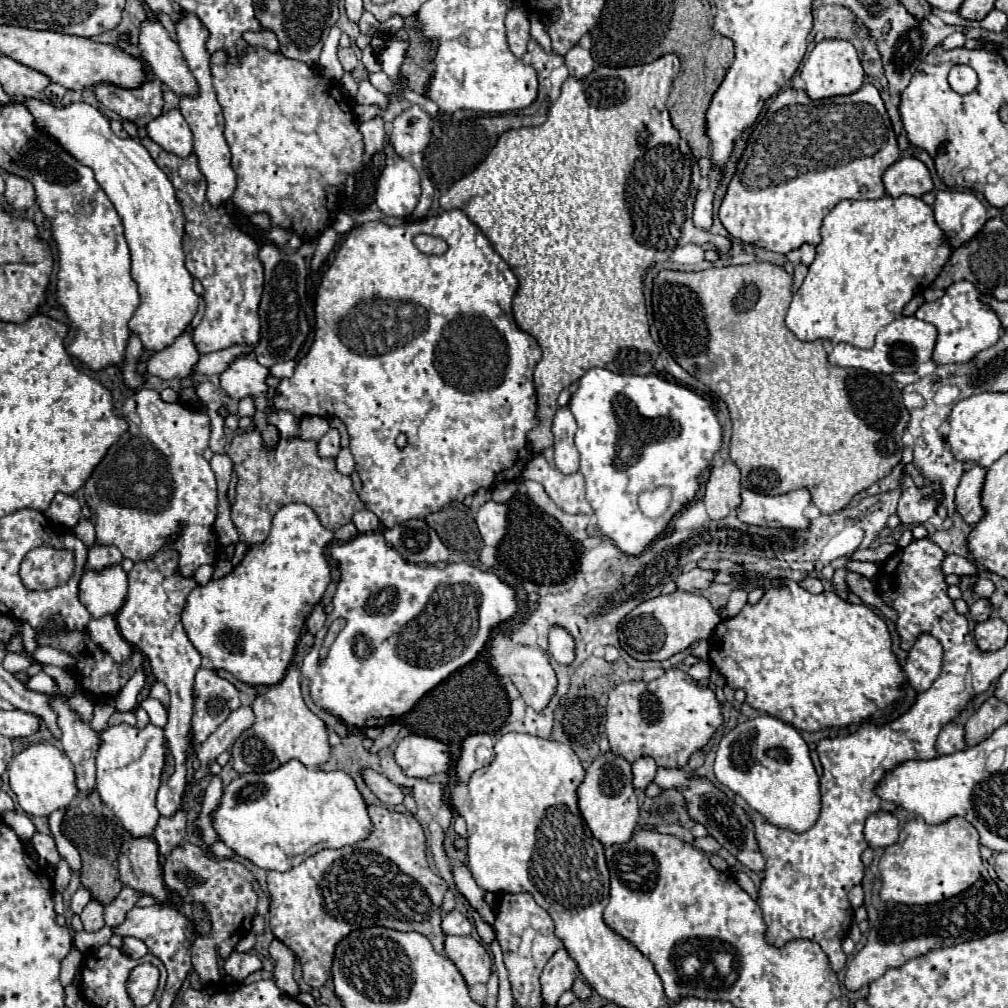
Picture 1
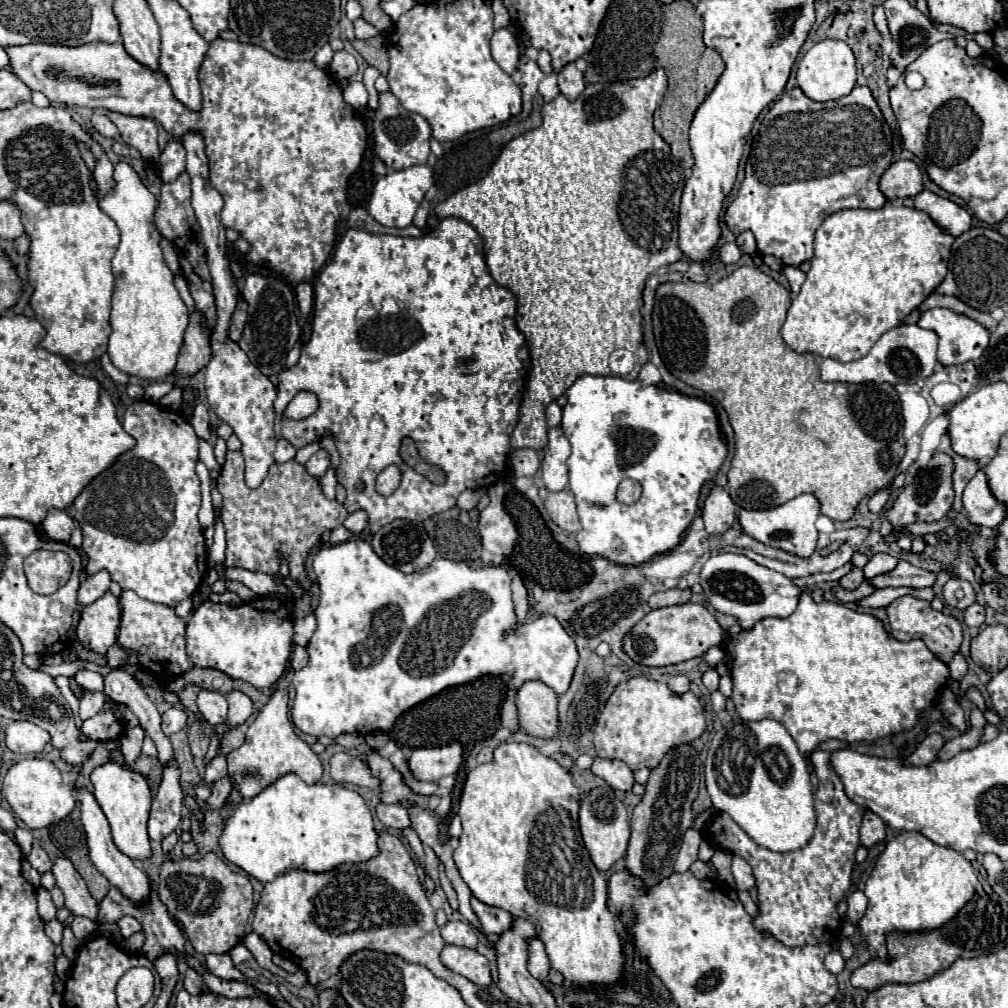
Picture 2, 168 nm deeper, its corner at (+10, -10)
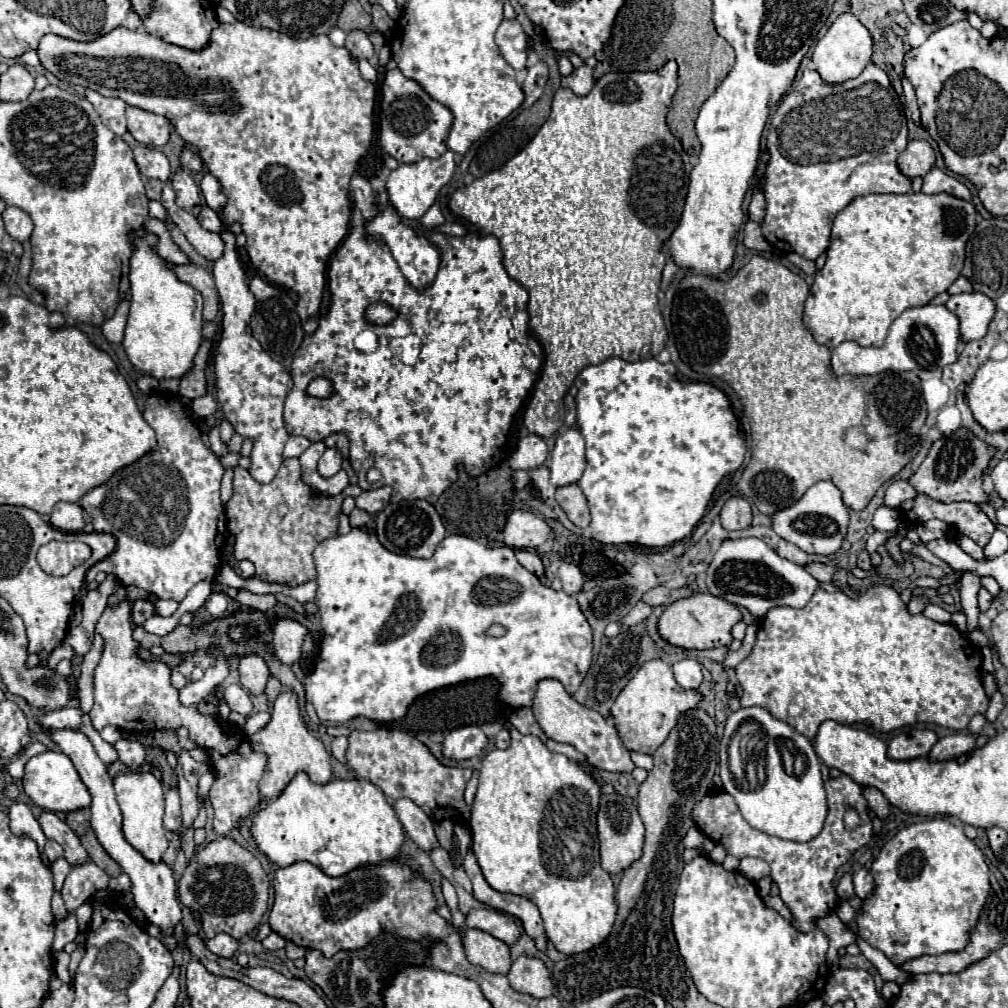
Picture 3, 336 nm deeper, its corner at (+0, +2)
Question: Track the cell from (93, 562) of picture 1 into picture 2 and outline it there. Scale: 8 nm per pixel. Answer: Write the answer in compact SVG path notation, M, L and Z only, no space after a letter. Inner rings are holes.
M101 570L101 574L95 574L95 576L89 576L87 580L81 582L81 588L79 588L79 606L89 606L93 604L95 600L99 600L107 590L109 590L109 584L111 584L111 578L109 574L105 574L105 570Z

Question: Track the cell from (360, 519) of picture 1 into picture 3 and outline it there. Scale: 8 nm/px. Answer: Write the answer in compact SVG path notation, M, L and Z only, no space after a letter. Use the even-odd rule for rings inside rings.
M383 486L383 488L377 488L377 490L361 492L361 496L355 498L355 506L373 516L389 504L389 498L391 498L391 486Z

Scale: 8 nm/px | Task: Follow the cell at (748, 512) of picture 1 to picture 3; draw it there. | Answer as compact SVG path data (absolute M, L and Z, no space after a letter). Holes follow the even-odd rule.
M829 480L817 482L795 504L791 504L771 516L771 528L783 540L795 544L797 548L801 548L807 554L823 554L823 556L833 556L841 548L847 522L849 522L849 514L841 500L841 492Z

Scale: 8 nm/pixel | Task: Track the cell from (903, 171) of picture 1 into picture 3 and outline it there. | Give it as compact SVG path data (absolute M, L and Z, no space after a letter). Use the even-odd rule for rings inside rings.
M911 140L897 158L897 166L901 174L905 174L907 178L915 176L923 178L933 168L933 164L935 164L935 152L925 140Z

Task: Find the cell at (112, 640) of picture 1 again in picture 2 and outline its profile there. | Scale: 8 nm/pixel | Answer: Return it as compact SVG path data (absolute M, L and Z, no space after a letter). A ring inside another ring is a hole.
M115 670L105 676L105 694L135 712L141 728L155 742L159 750L159 762L167 766L173 760L173 746L161 730L161 714L157 712L155 704L147 698L139 682L131 674L123 670Z

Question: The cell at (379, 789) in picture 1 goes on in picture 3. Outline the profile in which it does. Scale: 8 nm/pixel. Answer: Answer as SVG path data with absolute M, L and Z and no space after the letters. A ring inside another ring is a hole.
M399 798L393 802L393 810L397 812L397 818L401 820L405 832L413 838L413 842L421 850L433 850L435 844L435 832L431 818L409 798Z

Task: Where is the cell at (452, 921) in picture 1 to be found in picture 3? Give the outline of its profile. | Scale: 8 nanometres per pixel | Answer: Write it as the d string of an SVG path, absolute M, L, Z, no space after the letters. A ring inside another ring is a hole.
M481 908L481 910L471 910L465 916L465 926L467 928L477 928L483 930L497 940L503 940L505 944L513 944L515 938L519 936L517 920L509 914L491 910L491 908Z

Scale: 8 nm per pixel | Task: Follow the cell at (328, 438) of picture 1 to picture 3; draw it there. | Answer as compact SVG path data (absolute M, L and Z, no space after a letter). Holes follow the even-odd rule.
M327 448L327 450L323 452L323 456L319 458L317 470L319 470L319 474L325 476L325 478L337 474L337 472L341 470L341 454L339 454L339 450L337 450L337 448Z

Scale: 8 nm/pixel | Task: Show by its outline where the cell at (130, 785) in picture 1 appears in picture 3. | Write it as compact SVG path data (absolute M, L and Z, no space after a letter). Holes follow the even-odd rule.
M125 772L117 774L113 780L117 802L123 814L123 834L125 840L139 850L147 860L159 862L163 852L167 850L167 838L165 828L161 824L163 820L163 790L161 780L155 778L151 772Z

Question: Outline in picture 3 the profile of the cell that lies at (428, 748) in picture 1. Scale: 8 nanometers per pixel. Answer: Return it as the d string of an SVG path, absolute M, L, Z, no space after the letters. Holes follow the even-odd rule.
M465 726L449 732L441 742L441 752L447 760L467 760L483 752L487 736L479 726Z

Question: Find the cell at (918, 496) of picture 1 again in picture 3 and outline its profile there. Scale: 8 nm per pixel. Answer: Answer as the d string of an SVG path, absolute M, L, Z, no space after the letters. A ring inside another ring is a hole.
M959 428L931 446L927 458L911 476L909 484L917 494L925 494L937 502L987 502L987 494L981 486L981 472L987 468L991 454L993 452L985 442L975 438L969 430Z

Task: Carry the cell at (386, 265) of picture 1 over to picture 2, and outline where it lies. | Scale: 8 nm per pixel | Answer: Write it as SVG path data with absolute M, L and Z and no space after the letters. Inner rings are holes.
M447 218L433 232L425 234L423 238L401 238L401 236L369 234L369 232L363 232L363 230L347 230L345 236L341 238L341 242L335 248L335 254L331 256L327 266L319 272L319 276L317 276L317 280L313 284L313 294L315 294L315 304L313 304L313 332L311 332L311 338L305 344L299 362L295 366L291 366L291 368L285 368L279 374L279 384L277 384L279 394L277 394L277 400L275 400L275 412L277 412L275 436L291 442L295 448L303 448L309 442L315 442L317 438L323 438L323 436L333 436L335 446L337 446L337 450L341 454L341 464L337 468L337 480L347 490L345 508L347 508L347 512L355 512L357 508L365 510L369 514L369 528L371 528L373 534L381 526L385 526L385 522L391 522L393 518L409 518L409 520L423 522L425 518L429 518L433 514L449 510L449 508L453 508L457 504L457 498L465 488L487 488L487 486L491 486L497 480L497 476L505 470L505 462L507 462L507 458L511 454L509 438L511 438L513 428L517 426L519 404L521 404L521 398L523 398L523 392L525 392L529 370L531 370L531 358L529 358L529 348L527 348L525 336L519 332L519 328L515 324L517 302L515 302L513 294L507 288L497 286L493 282L493 278L489 276L489 268L485 264L483 240L475 232L475 228L471 224L467 224L467 222L463 222L463 220ZM373 298L393 298L395 304L399 306L399 312L393 314L393 316L381 316L379 312L369 308ZM299 390L315 392L317 398L319 398L319 410L315 414L311 414L309 418L295 422L295 420L285 418L283 410ZM405 436L411 436L415 440L417 450L419 450L419 454L421 454L421 458L425 462L437 464L439 468L443 468L447 472L447 482L443 486L437 486L437 484L429 482L423 474L417 474L413 468L409 468L401 460L399 446L401 446L401 440ZM389 464L399 466L403 478L401 478L399 488L393 492L393 496L385 498L385 496L379 496L375 492L375 478ZM357 480L365 482L365 490L361 490L361 492L355 490Z

